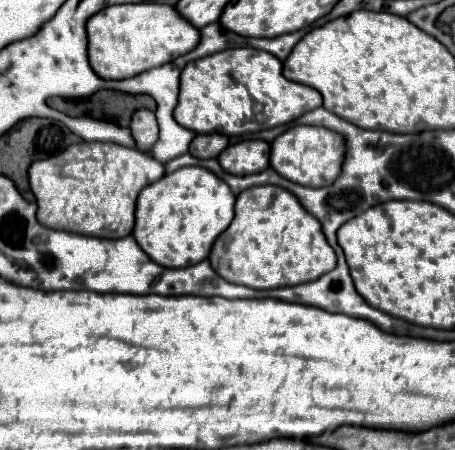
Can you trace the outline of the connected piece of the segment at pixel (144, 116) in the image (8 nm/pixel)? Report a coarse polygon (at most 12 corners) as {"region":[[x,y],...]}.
{"region":[[137,110],[129,124],[139,150],[149,152],[159,134],[155,114]]}

